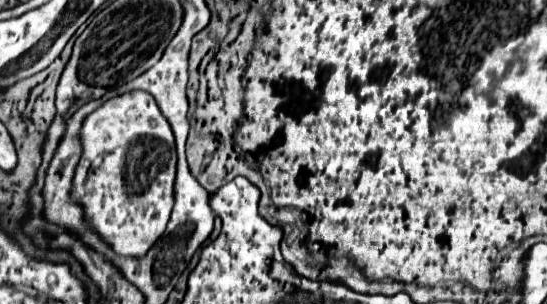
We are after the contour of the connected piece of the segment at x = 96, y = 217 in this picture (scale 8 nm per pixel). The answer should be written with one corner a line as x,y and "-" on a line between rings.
143,90
125,92
107,100
99,110
85,118
81,128
83,156
73,178
71,196
83,204
87,222
97,228
101,238
123,256
143,256
165,232
173,208
173,182
175,182
175,138
167,118
161,114
155,98

